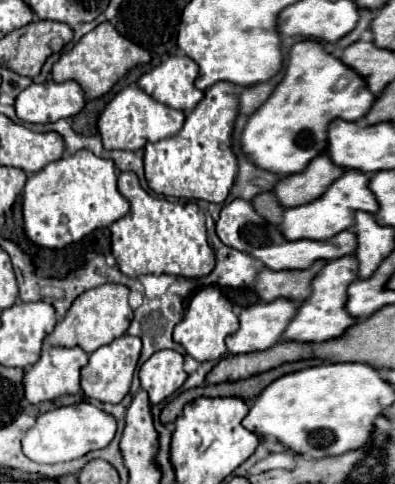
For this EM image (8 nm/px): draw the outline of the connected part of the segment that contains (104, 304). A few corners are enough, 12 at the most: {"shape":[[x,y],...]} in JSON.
{"shape":[[129,288],[83,292],[47,344],[87,354],[131,324]]}

